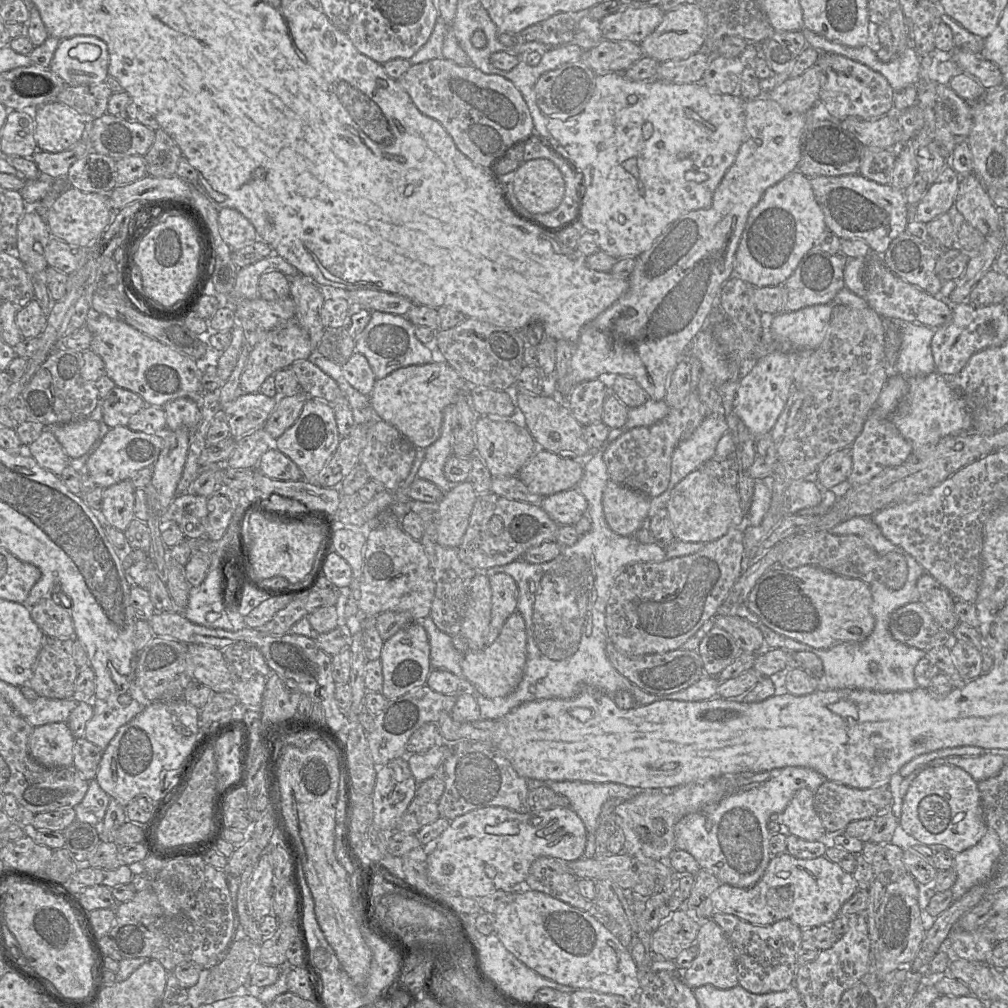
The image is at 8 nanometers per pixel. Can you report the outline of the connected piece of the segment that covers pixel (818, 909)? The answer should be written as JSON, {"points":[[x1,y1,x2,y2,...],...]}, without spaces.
{"points":[[787,851,771,857,761,879,749,888,721,884,712,894,714,911,732,914,754,925,765,926,788,919,801,929,831,925,843,904,858,890,852,874,824,855,800,859]]}

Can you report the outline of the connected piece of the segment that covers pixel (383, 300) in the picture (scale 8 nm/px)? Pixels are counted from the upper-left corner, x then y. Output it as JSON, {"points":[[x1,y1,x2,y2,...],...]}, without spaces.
{"points":[[319,286,324,300,345,299,348,303,367,306,371,311,406,316,415,305,409,299,378,290,344,290,331,286]]}

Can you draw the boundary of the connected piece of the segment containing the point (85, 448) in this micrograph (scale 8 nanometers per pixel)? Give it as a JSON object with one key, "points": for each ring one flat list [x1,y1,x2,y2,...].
{"points":[[90,418,46,427,46,429,52,429,70,459,76,459,88,453,100,433,99,423]]}

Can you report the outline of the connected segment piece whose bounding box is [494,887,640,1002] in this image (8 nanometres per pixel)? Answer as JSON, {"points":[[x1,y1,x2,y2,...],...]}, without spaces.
{"points":[[520,887,517,897,495,915,495,932,505,948,539,975,576,990,620,995,639,1002,638,970,630,950,595,917,545,893]]}

